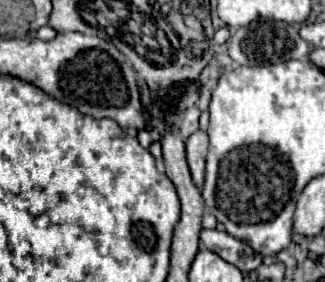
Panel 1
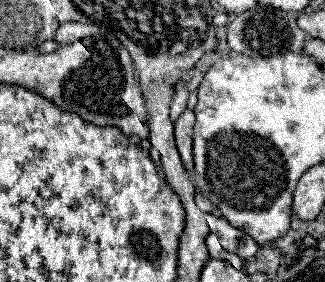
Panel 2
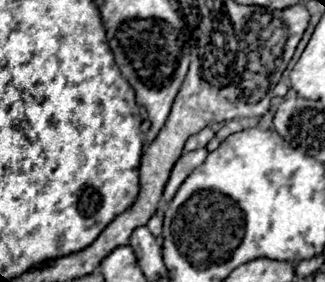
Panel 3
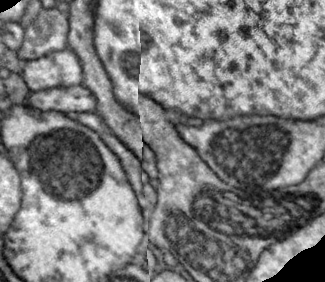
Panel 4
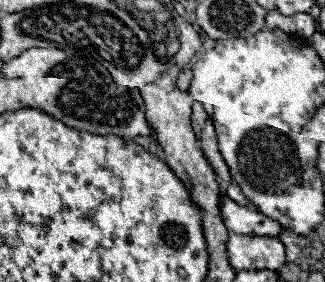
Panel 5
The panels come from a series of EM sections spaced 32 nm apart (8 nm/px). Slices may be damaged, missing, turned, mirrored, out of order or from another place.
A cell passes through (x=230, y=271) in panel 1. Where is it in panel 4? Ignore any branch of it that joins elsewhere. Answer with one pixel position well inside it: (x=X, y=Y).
(x=59, y=68)

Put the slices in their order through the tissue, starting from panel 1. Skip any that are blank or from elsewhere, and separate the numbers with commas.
1, 2, 3, 4, 5

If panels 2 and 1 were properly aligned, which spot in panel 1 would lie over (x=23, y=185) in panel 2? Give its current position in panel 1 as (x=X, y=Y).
(x=6, y=177)

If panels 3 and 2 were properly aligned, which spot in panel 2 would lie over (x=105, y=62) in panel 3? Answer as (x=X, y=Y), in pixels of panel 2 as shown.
(x=76, y=125)

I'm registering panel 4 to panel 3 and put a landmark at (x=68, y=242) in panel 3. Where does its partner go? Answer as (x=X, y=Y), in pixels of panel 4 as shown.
(x=103, y=29)

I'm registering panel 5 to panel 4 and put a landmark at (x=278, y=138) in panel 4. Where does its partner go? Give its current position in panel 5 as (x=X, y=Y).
(x=66, y=102)

